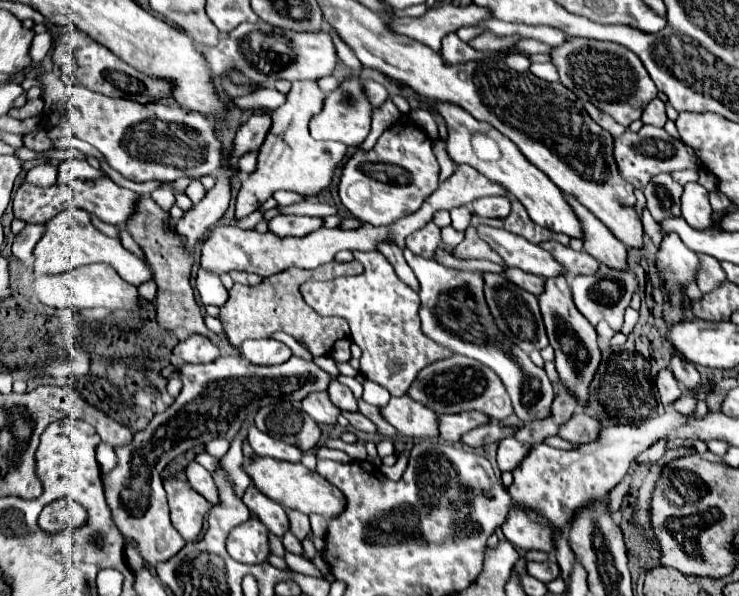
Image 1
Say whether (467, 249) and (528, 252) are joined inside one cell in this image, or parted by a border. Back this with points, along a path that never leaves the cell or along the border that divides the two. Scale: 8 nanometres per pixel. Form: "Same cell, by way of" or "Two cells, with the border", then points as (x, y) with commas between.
Two cells, with the border (475, 225), (477, 234), (491, 247), (491, 250), (494, 250), (502, 257), (505, 265)

